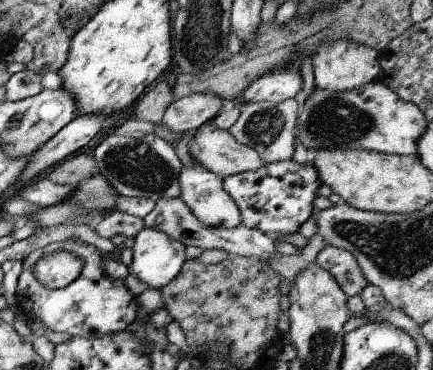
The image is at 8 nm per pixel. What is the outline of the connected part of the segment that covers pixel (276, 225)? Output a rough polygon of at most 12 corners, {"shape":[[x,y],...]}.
{"shape":[[267,162],[224,177],[241,224],[274,240],[313,213],[313,164]]}

